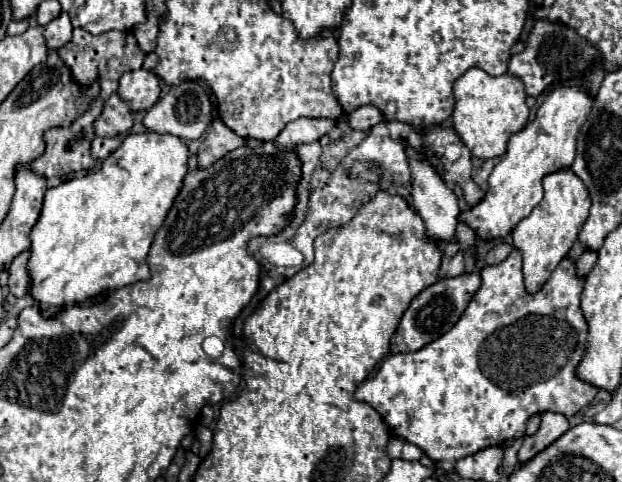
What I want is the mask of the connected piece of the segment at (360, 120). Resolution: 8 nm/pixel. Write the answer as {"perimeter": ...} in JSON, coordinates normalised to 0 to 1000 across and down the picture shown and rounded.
{"perimeter":[[[582,220],[576,228],[569,228],[566,237],[559,237],[559,257],[569,270],[595,270],[601,257],[614,253],[617,241],[605,220]]]}

